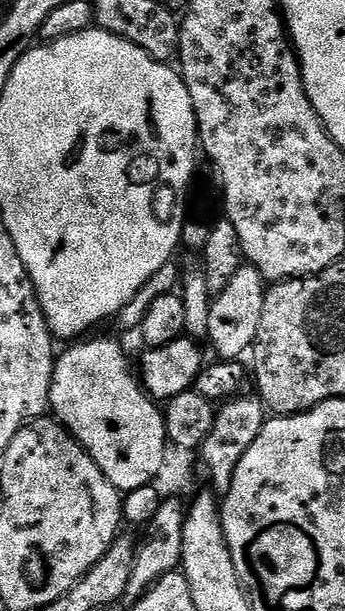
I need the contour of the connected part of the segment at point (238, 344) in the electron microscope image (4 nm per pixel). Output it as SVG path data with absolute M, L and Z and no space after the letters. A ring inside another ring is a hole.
M242 264L235 272L235 276L231 276L227 288L223 288L223 292L212 299L207 342L208 345L213 345L218 359L235 362L244 359L252 351L254 344L257 343L259 320L263 320L266 289L265 277L255 267Z

